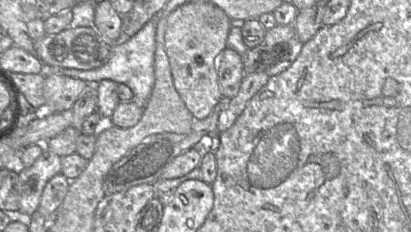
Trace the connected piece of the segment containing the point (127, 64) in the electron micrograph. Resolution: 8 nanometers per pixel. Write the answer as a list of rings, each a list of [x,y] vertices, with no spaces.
[[[156,19],[150,20],[139,32],[129,38],[122,38],[112,46],[108,61],[99,68],[93,70],[69,69],[48,65],[42,62],[42,70],[39,74],[44,77],[49,75],[64,75],[83,80],[89,84],[98,84],[109,79],[118,84],[127,85],[134,93],[134,101],[139,105],[145,105],[151,96],[155,83],[154,54],[156,49]]]

